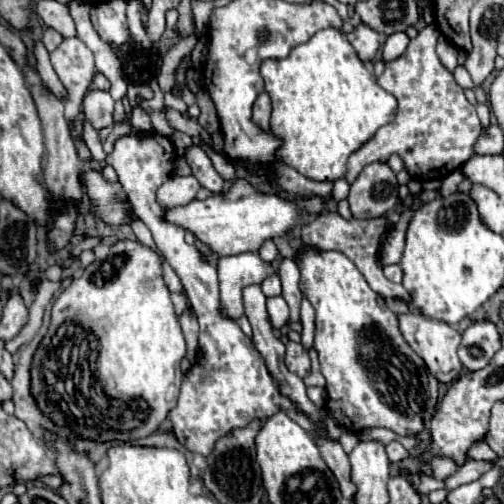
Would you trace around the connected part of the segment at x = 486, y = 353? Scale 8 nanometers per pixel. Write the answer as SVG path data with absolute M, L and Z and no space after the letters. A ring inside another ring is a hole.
M491 321L473 323L465 333L459 347L459 359L465 369L477 371L483 369L491 357L499 351L501 337L497 327Z

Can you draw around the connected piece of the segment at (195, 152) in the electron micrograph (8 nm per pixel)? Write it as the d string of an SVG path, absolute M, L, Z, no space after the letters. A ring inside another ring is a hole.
M191 145L185 151L185 159L191 167L191 173L197 177L197 181L201 183L201 187L219 193L223 189L223 177L215 171L211 159L207 157L207 153L199 147L199 145Z

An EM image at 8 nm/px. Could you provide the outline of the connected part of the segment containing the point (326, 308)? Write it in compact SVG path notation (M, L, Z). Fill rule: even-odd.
M305 247L297 259L297 267L301 271L301 291L315 307L313 349L319 353L321 373L327 381L327 413L347 431L387 427L399 437L421 433L435 413L439 383L427 371L423 359L403 339L397 315L387 307L385 299L367 285L355 263L339 251L315 251Z

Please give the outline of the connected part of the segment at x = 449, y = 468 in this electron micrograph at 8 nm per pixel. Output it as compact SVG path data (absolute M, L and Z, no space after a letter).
M435 457L431 461L432 477L443 480L454 475L458 471L458 465L447 457Z

